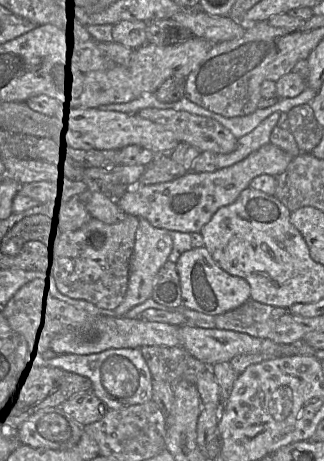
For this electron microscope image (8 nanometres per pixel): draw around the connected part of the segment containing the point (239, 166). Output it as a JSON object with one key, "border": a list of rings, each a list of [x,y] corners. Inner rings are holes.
{"border":[[[268,143],[243,160],[214,172],[189,171],[186,175],[168,182],[151,185],[137,183],[128,187],[127,192],[115,201],[127,215],[145,218],[157,228],[189,234],[200,233],[214,213],[233,203],[249,187],[253,178],[263,174],[278,176],[286,170],[293,158],[279,147]]]}

